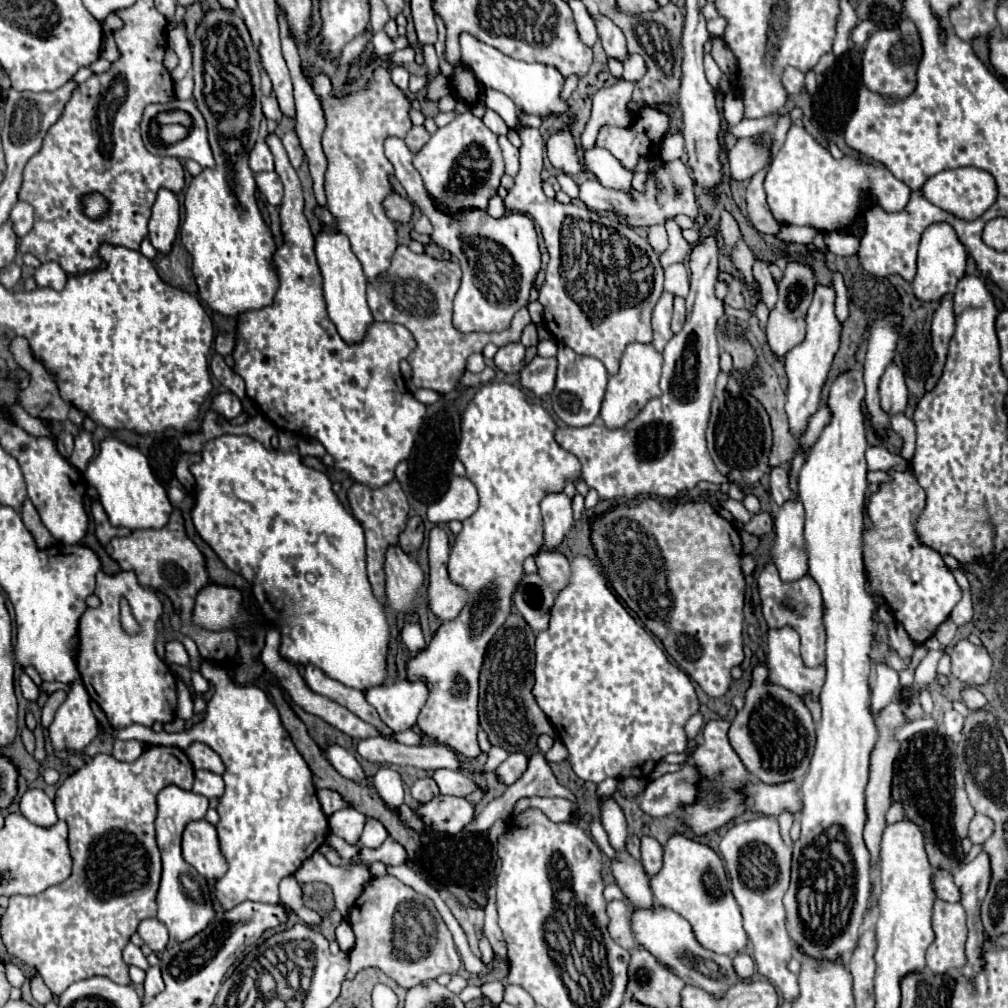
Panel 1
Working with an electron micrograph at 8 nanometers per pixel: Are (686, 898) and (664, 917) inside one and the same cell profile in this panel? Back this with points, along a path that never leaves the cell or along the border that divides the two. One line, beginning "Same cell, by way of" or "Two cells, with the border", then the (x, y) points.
Two cells, with the border (655, 903), (671, 908), (674, 912), (688, 920), (692, 925), (694, 936), (700, 941), (700, 944), (711, 950)

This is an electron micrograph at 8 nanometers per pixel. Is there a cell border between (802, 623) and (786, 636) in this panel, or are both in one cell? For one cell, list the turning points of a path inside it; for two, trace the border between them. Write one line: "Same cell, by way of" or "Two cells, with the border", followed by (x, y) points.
Two cells, with the border (769, 628), (781, 628), (785, 625), (792, 626), (800, 635), (800, 652), (804, 664), (807, 664), (809, 667), (823, 665)

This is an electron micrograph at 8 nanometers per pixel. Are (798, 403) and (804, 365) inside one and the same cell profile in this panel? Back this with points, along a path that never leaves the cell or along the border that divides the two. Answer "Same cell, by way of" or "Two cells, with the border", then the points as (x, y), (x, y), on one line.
Same cell, by way of (795, 380)

